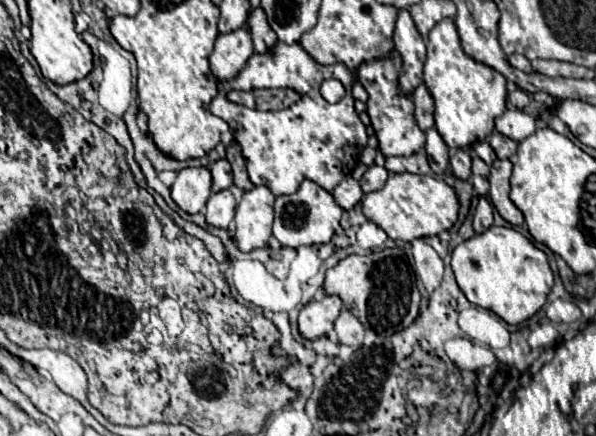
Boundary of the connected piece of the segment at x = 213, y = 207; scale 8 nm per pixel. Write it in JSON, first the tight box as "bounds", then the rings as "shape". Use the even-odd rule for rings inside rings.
{"bounds":[206,189,236,229],"shape":[[[230,189],[212,193],[208,203],[206,203],[206,221],[214,227],[222,227],[226,229],[230,225],[230,221],[234,219],[234,211],[236,211],[236,199],[230,193]]]}

